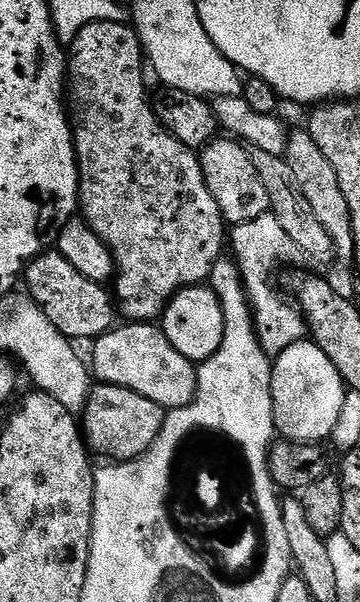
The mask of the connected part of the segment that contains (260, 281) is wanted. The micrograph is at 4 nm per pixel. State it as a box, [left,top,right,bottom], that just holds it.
[231,212,307,358]

